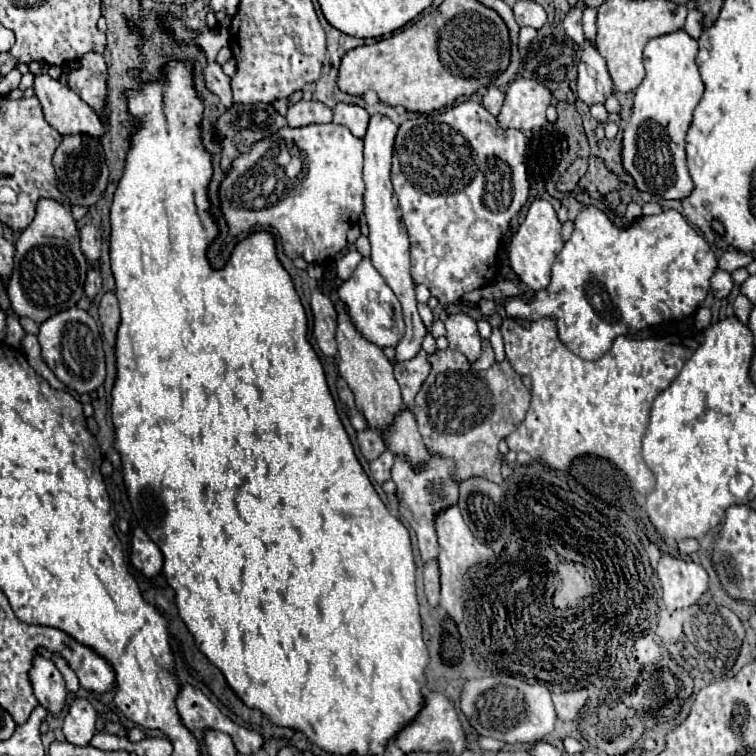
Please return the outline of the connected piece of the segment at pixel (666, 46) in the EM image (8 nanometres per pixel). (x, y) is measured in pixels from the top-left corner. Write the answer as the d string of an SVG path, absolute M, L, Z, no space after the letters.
M683 29L655 37L645 45L645 51L643 51L645 79L635 89L633 115L631 115L627 129L623 131L623 167L635 179L637 187L645 189L645 187L651 187L651 183L647 183L647 175L643 175L645 155L639 147L641 125L645 125L645 121L655 121L661 127L661 139L667 145L667 149L671 151L671 157L675 161L675 169L673 169L675 183L671 187L663 187L663 191L659 191L663 195L663 199L683 199L693 189L693 181L689 179L689 171L685 167L685 131L689 129L693 109L697 107L697 103L703 95L703 89L705 89L703 81L699 77L697 65L695 65L697 49L699 49L697 41L693 37L689 37Z

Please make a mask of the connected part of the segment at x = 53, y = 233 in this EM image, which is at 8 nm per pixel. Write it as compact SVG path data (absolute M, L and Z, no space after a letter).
M39 199L37 215L15 243L13 273L7 283L7 293L17 315L31 317L43 323L49 317L71 309L83 295L87 261L79 247L79 231L71 211L53 199Z

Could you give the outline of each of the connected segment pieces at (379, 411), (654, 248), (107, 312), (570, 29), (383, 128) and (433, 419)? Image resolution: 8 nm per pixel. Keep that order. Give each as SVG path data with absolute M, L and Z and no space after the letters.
M335 303L339 319L337 319L337 343L339 343L339 373L355 393L355 403L359 411L369 421L369 427L375 431L381 431L385 425L393 421L397 411L401 409L401 389L397 387L397 381L393 377L393 363L385 357L383 349L377 345L371 345L351 323L347 317L343 303Z
M591 205L575 217L573 235L555 257L551 283L541 291L529 289L523 299L505 301L505 311L513 319L555 319L561 343L575 355L595 361L611 349L611 343L619 335L633 335L671 319L683 319L697 311L709 293L709 279L715 269L717 257L709 243L679 211L667 209L659 215L641 215L629 227L617 227L601 209Z
M107 291L101 297L97 309L99 309L99 321L101 321L101 327L103 327L103 335L107 337L107 341L111 345L115 345L115 333L117 333L117 327L119 327L119 321L121 321L119 303L117 303L115 293Z
M579 5L571 7L569 13L565 15L565 33L583 47L583 41L585 41L585 35L583 35L582 27L582 15L583 9Z
M371 115L369 127L365 133L365 161L363 161L363 181L365 181L365 217L369 225L369 241L371 241L371 263L373 267L383 275L387 285L393 289L393 293L399 297L403 307L403 319L405 319L405 335L401 343L395 347L397 361L409 361L421 351L421 341L427 333L419 313L417 313L417 301L415 301L415 283L409 273L409 239L405 225L401 221L401 209L397 203L397 195L393 193L393 185L389 179L391 171L391 155L393 155L393 143L397 135L397 125L385 117L385 115Z
M455 349L429 353L427 361L431 371L413 403L413 415L427 449L455 463L453 479L457 483L469 477L485 477L501 483L501 455L497 445L525 419L531 405L529 389L507 361L493 363L487 371L475 371L465 355Z

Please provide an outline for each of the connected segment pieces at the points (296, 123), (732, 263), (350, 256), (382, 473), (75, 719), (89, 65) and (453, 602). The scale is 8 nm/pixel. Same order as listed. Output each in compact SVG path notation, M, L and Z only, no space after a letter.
M299 101L295 105L289 105L287 111L287 123L289 127L303 127L311 123L331 123L333 111L325 107L319 101Z
M725 251L723 257L719 259L719 267L733 273L739 267L747 267L751 261L753 261L753 257L743 251Z
M351 247L339 261L337 261L337 277L339 279L343 279L343 281L347 281L349 279L349 275L355 271L355 267L361 263L361 253L355 249L355 247Z
M385 451L375 461L371 461L371 473L379 485L391 479L391 465L393 465L393 455L389 451Z
M73 697L65 715L63 733L69 739L69 743L87 745L95 735L95 721L97 711L93 709L93 705L83 697Z
M89 53L83 55L81 67L69 73L69 87L93 109L101 111L107 99L107 67L103 55Z
M451 505L451 507L447 507L447 509L443 509L435 515L435 531L437 531L437 541L439 541L437 561L439 561L439 571L441 571L441 599L439 599L439 605L449 613L449 617L453 621L459 623L463 619L463 597L461 597L463 577L465 577L465 573L471 565L487 561L493 555L493 551L473 537L467 523L463 521L461 511L459 511L457 505Z

